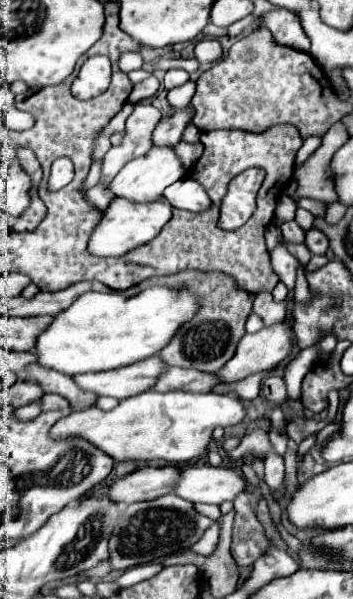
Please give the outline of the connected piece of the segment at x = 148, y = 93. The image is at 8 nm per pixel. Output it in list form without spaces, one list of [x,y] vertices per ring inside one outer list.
[[[149,76],[147,80],[135,84],[135,88],[133,88],[131,96],[129,96],[129,102],[139,102],[143,98],[151,98],[157,92],[157,88],[159,88],[159,80],[155,76]]]

